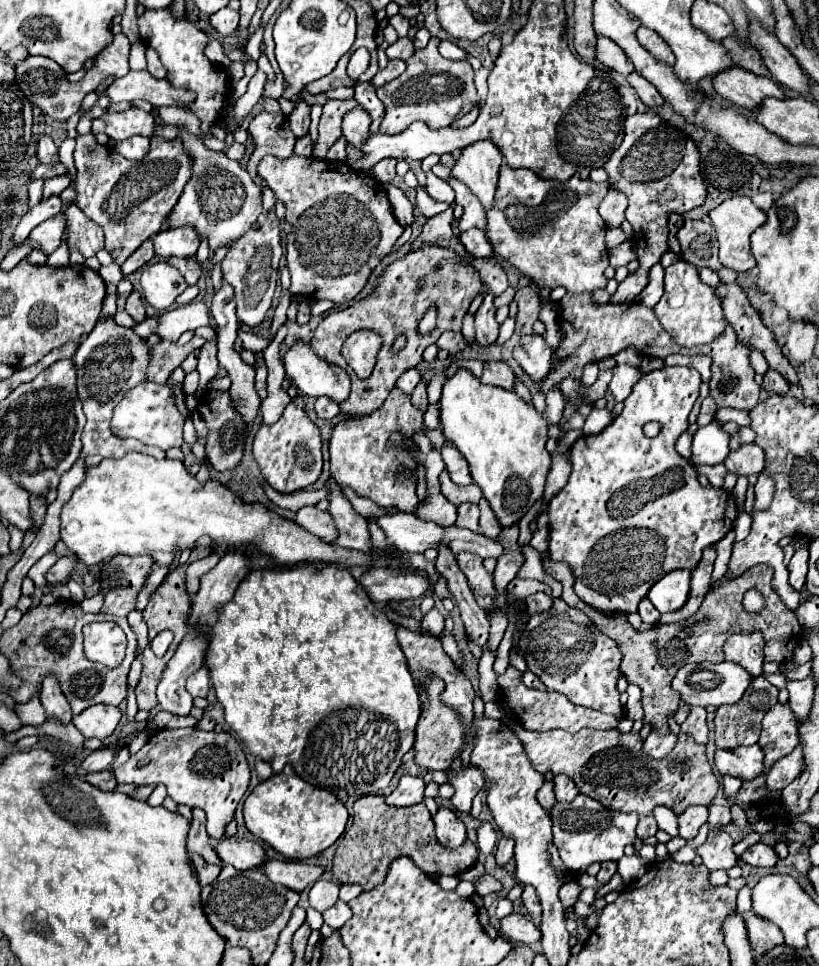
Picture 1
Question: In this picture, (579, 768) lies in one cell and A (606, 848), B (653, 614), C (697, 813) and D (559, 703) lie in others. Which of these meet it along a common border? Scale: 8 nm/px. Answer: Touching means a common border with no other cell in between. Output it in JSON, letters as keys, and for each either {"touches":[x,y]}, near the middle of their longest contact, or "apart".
{"A":{"touches":[614,809]},"B":"apart","C":{"touches":[692,806]},"D":{"touches":[562,729]}}

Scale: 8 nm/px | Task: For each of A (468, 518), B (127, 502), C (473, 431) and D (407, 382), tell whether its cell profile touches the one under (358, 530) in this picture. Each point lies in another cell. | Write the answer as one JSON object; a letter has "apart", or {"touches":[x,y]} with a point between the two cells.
{"A":"apart","B":{"touches":[352,548]},"C":"apart","D":"apart"}

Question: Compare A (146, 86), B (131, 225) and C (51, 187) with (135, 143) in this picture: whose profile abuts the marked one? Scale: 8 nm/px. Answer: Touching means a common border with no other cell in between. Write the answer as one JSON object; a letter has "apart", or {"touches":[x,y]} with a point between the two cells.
{"A":"apart","B":{"touches":[127,157]},"C":"apart"}

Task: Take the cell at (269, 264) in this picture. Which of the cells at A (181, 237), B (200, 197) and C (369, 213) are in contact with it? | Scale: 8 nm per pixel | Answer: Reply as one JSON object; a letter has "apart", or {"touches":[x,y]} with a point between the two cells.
{"A":"apart","B":{"touches":[258,214]},"C":{"touches":[270,189]}}

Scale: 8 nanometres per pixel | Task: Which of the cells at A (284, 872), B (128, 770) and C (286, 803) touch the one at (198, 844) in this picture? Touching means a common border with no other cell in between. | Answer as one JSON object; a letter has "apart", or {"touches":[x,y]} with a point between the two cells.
{"A":"apart","B":{"touches":[205,819]},"C":"apart"}

